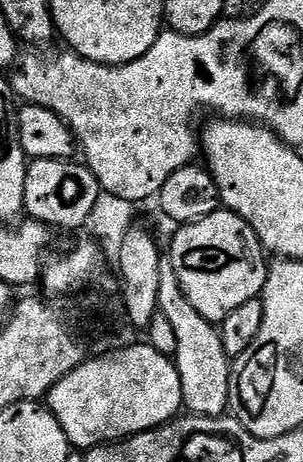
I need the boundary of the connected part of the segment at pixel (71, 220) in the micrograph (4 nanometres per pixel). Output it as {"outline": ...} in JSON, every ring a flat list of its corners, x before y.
{"outline":[[38,157,28,162,25,171,25,213,32,220,57,229,85,227,88,215,95,208,96,200,103,192,88,165,73,159,43,159]]}

